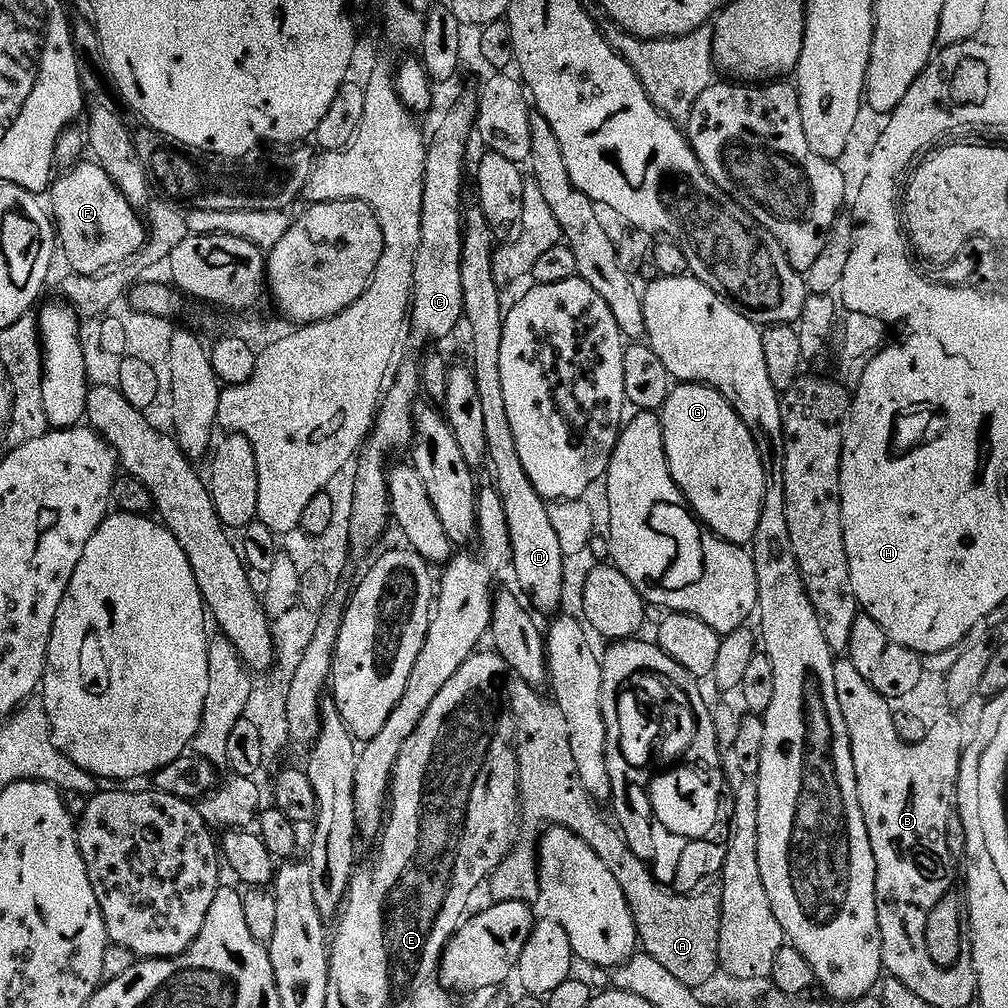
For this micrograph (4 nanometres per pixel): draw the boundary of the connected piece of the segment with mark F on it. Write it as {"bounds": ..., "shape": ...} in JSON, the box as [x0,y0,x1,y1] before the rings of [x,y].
{"bounds":[50,162,148,275],"shape":[[[82,162],[59,178],[61,180],[50,188],[50,215],[56,226],[59,251],[68,259],[75,275],[96,272],[104,265],[123,260],[140,247],[148,229],[145,217],[126,199],[122,190],[118,190],[100,164]]]}

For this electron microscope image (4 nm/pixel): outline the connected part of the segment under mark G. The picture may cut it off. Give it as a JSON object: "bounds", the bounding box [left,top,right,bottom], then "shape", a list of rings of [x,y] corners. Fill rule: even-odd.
{"bounds":[659,382,764,546],"shape":[[[683,382],[677,383],[668,393],[659,417],[664,427],[664,449],[670,474],[696,519],[721,540],[741,546],[751,545],[754,530],[758,530],[758,518],[762,518],[764,471],[762,458],[758,458],[758,446],[754,446],[754,438],[750,430],[746,430],[746,422],[738,418],[734,406],[730,406],[730,402],[726,402],[726,398],[713,388]]]}

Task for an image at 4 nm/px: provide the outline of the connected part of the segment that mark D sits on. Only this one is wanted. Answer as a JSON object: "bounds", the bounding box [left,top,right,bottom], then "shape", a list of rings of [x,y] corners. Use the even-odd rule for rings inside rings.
{"bounds":[462,206,566,614],"shape":[[[472,206],[465,211],[464,214],[464,237],[462,238],[462,296],[464,298],[464,320],[466,321],[466,328],[472,331],[472,360],[471,369],[476,375],[476,385],[478,386],[478,398],[482,398],[482,414],[484,416],[486,425],[486,446],[488,447],[488,460],[490,465],[492,464],[492,472],[496,475],[496,481],[494,481],[494,487],[496,493],[502,498],[502,508],[506,510],[506,522],[510,526],[510,546],[512,547],[512,563],[510,565],[511,571],[516,571],[516,580],[520,583],[519,591],[532,599],[531,607],[535,609],[537,613],[540,612],[552,612],[556,614],[561,611],[560,603],[564,600],[564,564],[566,564],[566,558],[562,554],[562,546],[558,543],[558,534],[554,531],[554,525],[550,522],[550,514],[548,513],[549,501],[544,500],[539,494],[538,490],[534,490],[534,484],[530,482],[530,476],[526,474],[526,468],[522,466],[522,458],[518,458],[518,445],[514,442],[514,430],[510,430],[510,418],[506,415],[506,397],[502,394],[502,366],[498,361],[502,358],[502,330],[504,329],[504,318],[506,315],[506,304],[500,301],[500,291],[502,291],[502,285],[499,280],[496,279],[494,274],[494,237],[492,235],[492,227],[486,222],[486,218],[482,214],[482,210],[479,206]]]}

